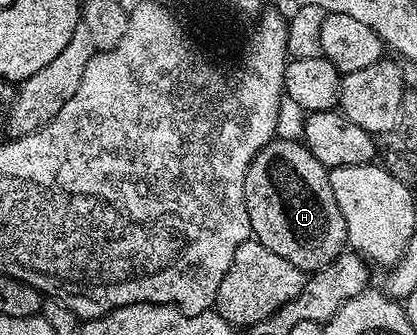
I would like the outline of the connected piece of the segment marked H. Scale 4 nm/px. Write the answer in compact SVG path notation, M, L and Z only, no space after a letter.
M274 139L257 152L247 171L245 198L252 236L287 263L312 271L346 252L343 211L335 203L329 170L301 141Z

